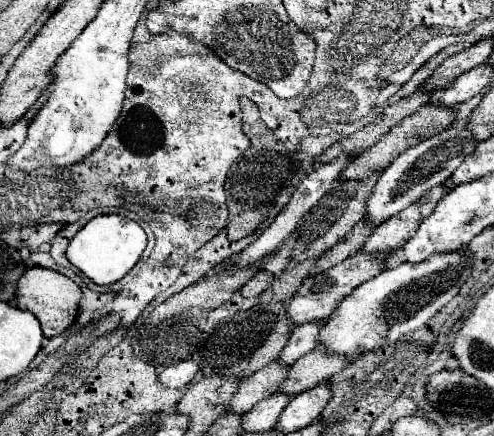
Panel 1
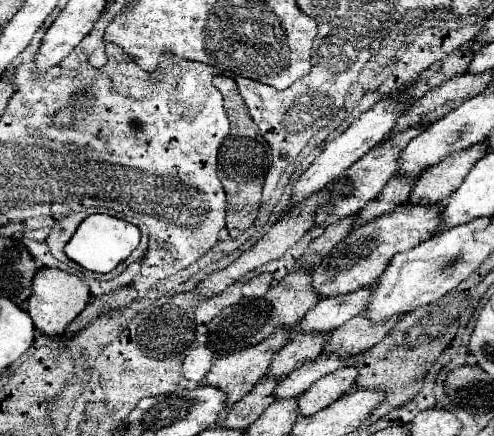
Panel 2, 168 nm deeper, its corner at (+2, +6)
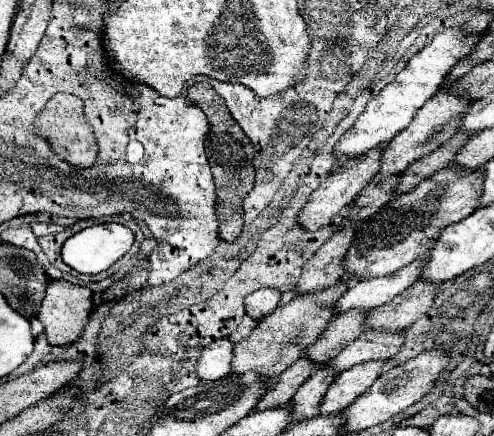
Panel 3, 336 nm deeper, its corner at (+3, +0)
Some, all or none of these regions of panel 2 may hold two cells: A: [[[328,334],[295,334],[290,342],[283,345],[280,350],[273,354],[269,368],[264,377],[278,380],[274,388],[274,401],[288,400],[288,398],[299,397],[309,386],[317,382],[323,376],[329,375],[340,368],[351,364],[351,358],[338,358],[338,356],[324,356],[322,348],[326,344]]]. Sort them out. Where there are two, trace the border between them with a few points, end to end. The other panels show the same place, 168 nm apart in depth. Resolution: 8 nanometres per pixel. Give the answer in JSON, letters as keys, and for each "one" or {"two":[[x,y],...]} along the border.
{"A":{"two":[[322,354],[303,363],[278,381]]}}

